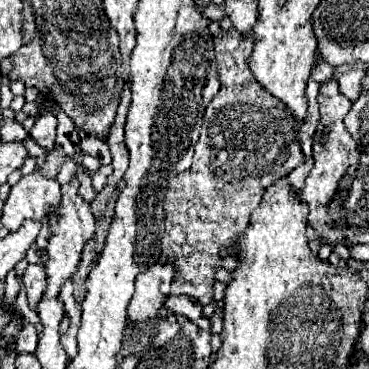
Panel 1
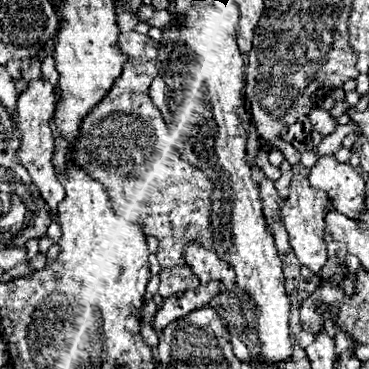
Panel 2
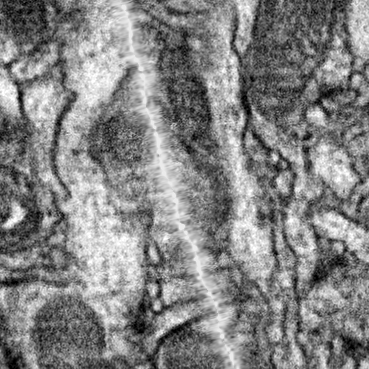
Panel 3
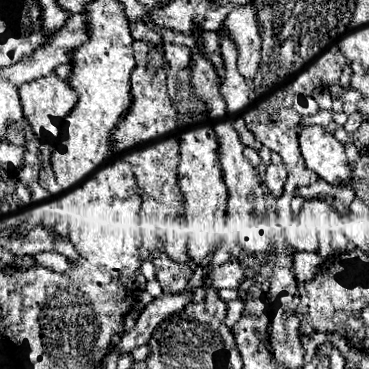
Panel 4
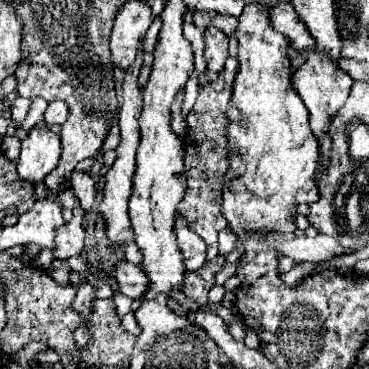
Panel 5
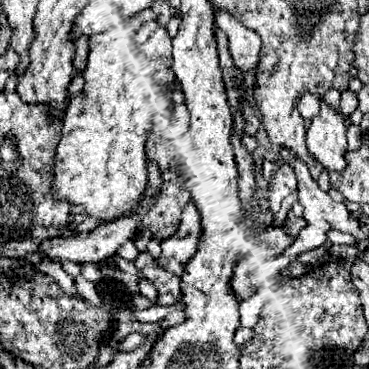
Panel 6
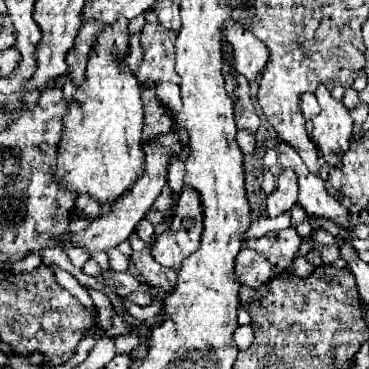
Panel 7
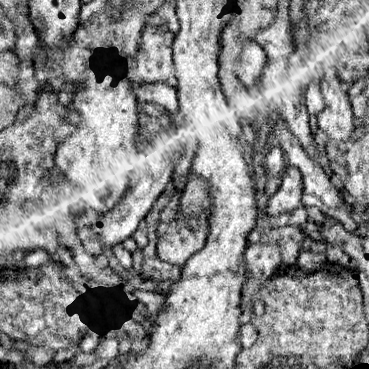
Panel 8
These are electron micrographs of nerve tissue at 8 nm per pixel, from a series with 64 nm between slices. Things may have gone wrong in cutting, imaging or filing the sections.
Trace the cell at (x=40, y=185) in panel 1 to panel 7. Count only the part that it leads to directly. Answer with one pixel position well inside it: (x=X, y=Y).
(x=332, y=130)

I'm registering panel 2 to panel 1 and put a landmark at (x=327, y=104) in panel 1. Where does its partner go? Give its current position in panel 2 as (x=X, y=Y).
(x=39, y=108)

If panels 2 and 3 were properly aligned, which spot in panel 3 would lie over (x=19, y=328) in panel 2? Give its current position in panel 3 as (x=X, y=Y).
(x=22, y=330)

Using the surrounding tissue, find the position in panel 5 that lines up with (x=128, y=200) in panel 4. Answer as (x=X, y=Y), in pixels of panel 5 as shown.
(x=231, y=210)

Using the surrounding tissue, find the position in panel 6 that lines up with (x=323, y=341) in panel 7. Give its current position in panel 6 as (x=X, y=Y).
(x=321, y=337)

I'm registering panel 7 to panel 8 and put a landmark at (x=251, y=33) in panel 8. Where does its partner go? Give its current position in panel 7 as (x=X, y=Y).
(x=255, y=31)

